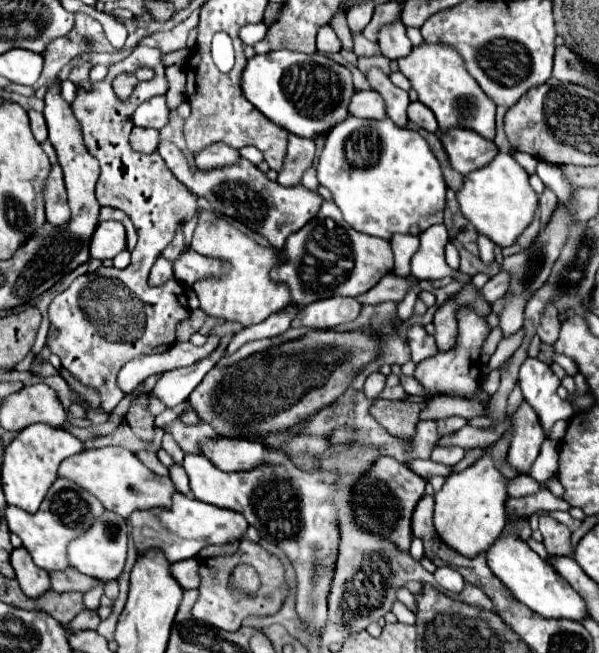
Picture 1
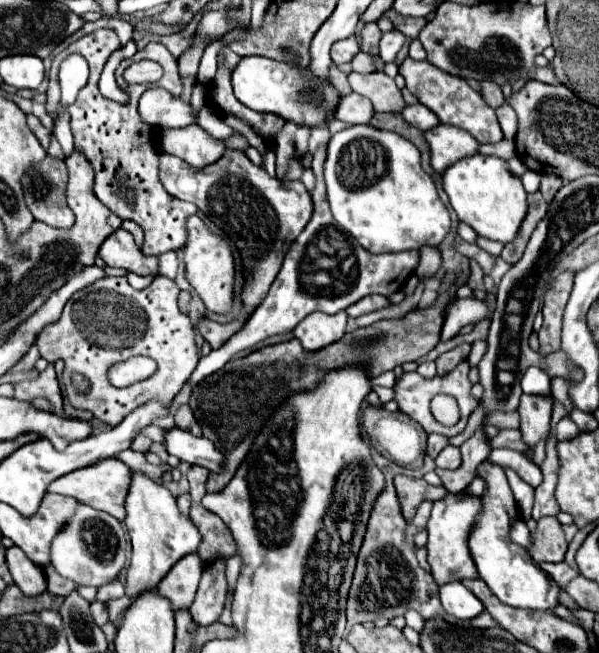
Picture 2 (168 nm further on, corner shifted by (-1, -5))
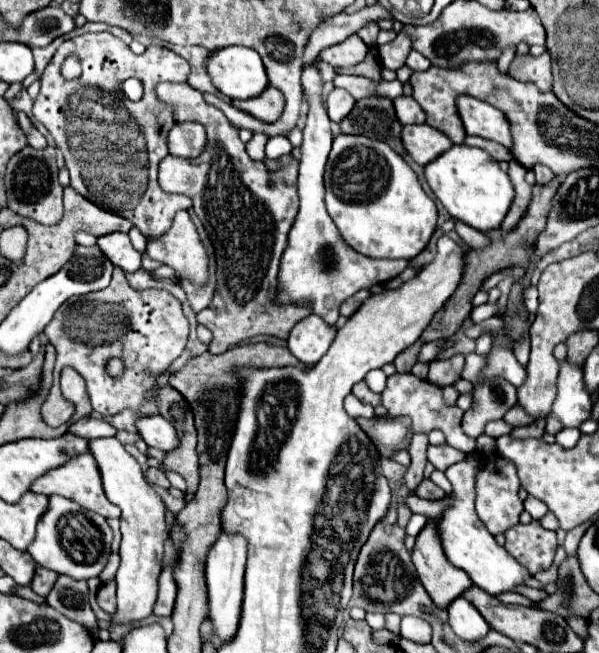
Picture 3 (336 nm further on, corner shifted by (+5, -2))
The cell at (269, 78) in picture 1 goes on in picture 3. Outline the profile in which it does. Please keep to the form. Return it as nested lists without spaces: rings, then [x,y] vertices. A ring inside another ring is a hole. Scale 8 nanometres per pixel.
[[[228,46],[208,58],[214,86],[228,98],[248,100],[260,96],[270,84],[260,54],[246,46]]]

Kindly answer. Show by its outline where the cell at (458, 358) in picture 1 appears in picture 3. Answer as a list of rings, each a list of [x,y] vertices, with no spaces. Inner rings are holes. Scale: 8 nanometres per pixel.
[[[398,372],[388,376],[388,384],[382,392],[382,404],[388,408],[388,416],[392,416],[392,418],[394,416],[410,416],[412,418],[412,432],[428,434],[434,428],[438,428],[446,434],[446,442],[450,446],[454,446],[466,454],[476,450],[476,442],[472,438],[468,438],[460,426],[464,412],[456,404],[448,406],[444,402],[442,388],[436,384],[430,384],[428,380],[420,380],[414,374],[398,374]]]

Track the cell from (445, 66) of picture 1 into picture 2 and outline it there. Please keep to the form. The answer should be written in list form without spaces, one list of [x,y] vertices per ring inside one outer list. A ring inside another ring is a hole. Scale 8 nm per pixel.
[[[406,57],[406,61],[402,63],[400,75],[406,79],[406,87],[410,89],[410,93],[416,95],[422,105],[434,111],[442,123],[468,131],[474,139],[478,139],[478,143],[498,143],[504,139],[496,119],[496,111],[490,105],[486,105],[480,93],[474,91],[464,79],[446,75],[444,71],[438,71],[438,67],[432,67],[428,61],[418,63],[410,57]]]

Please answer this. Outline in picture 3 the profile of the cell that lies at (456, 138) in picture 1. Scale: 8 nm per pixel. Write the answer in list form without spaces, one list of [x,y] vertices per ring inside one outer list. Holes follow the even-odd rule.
[[[428,124],[418,126],[404,126],[402,128],[402,142],[412,156],[414,162],[426,166],[432,160],[436,160],[440,154],[444,154],[448,148],[452,148],[452,140],[438,132],[436,128]]]

